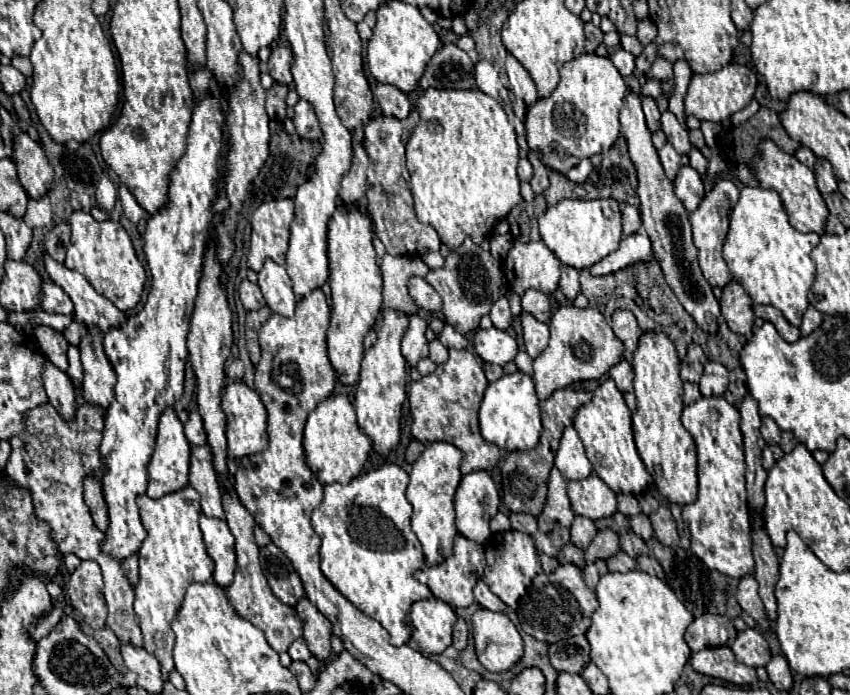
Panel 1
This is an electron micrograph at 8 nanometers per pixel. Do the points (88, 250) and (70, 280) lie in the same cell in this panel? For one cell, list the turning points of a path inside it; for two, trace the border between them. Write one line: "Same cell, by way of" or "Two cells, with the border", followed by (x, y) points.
Two cells, with the border (64, 264), (65, 267), (81, 273), (99, 295), (109, 299), (119, 311), (123, 312)

